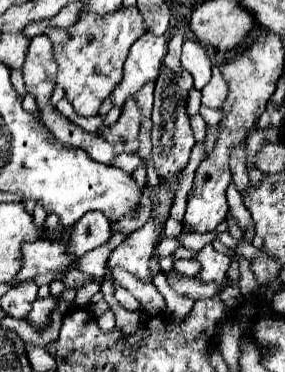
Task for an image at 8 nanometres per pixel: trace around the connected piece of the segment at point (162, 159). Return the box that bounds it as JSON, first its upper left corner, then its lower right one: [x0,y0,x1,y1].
[151,66,195,178]

